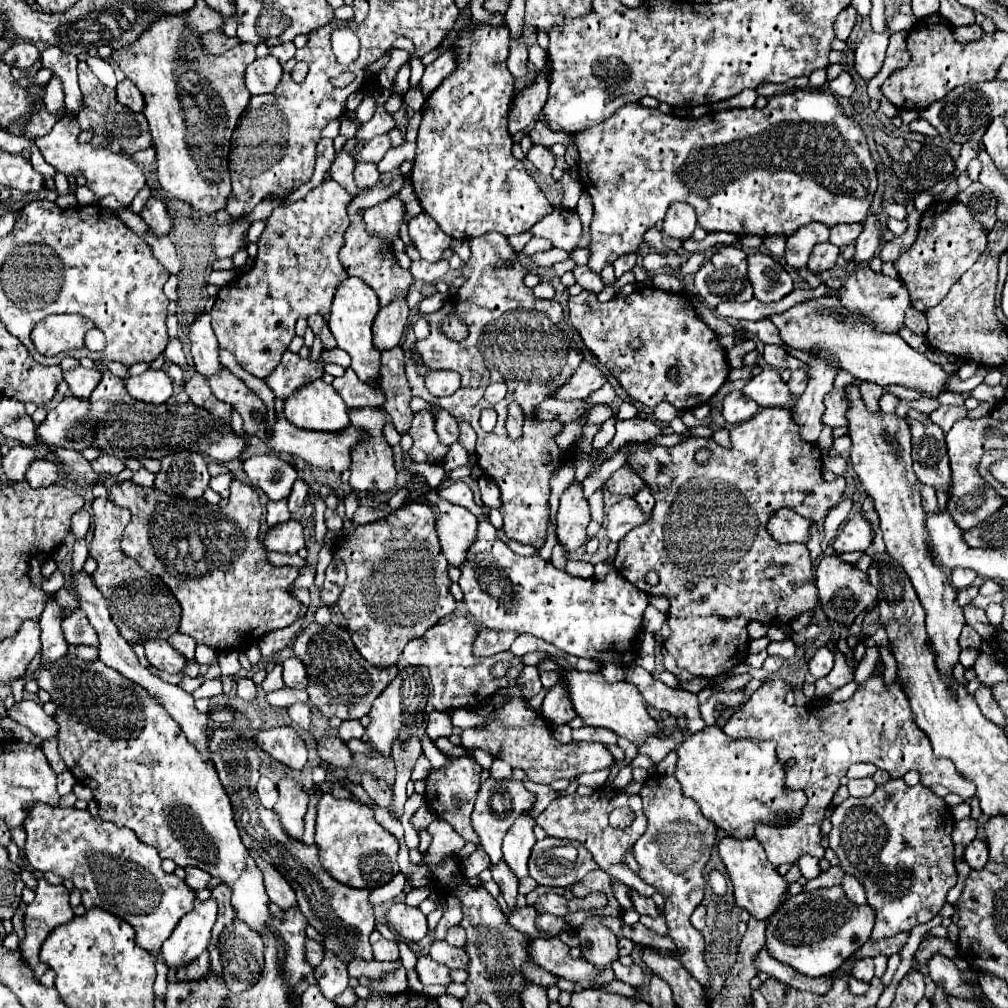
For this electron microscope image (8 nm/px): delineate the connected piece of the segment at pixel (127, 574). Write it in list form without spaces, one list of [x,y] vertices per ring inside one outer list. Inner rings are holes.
[[[96,498],[92,502],[92,514],[94,538],[88,548],[90,556],[98,562],[92,578],[98,590],[106,594],[106,600],[110,602],[110,616],[114,618],[114,624],[118,626],[122,638],[126,638],[130,644],[142,644],[156,638],[168,640],[172,634],[178,632],[182,608],[178,606],[178,600],[174,598],[170,588],[158,576],[146,572],[120,550],[120,536],[130,522],[130,512],[126,508],[114,506],[106,498]]]

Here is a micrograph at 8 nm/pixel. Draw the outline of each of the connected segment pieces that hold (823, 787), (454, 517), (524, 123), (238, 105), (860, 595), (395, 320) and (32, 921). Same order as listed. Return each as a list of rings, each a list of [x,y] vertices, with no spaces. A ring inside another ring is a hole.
[[[870,676],[862,686],[858,686],[850,700],[822,708],[788,706],[784,702],[786,692],[788,684],[784,680],[766,680],[722,728],[730,738],[742,736],[756,740],[774,740],[776,756],[786,772],[786,790],[802,790],[808,796],[808,802],[796,820],[786,824],[756,826],[754,836],[774,866],[796,864],[798,856],[804,854],[824,858],[824,848],[820,846],[820,824],[834,792],[840,786],[840,778],[856,762],[870,762],[880,770],[886,770],[892,778],[902,778],[908,770],[916,770],[920,772],[920,784],[928,788],[942,784],[964,800],[974,796],[974,784],[966,782],[950,760],[936,758],[932,754],[930,740],[914,722],[910,702],[898,682],[884,686],[880,676]]]
[[[434,490],[424,492],[416,500],[426,502],[432,510],[434,508],[438,510],[436,532],[438,532],[442,552],[450,564],[460,566],[460,562],[466,556],[468,546],[472,544],[472,540],[476,536],[476,526],[478,526],[476,516],[470,510],[440,498],[438,492],[434,492]]]
[[[538,74],[538,80],[528,88],[524,88],[524,92],[518,92],[514,98],[508,118],[510,134],[526,130],[540,114],[546,98],[548,98],[548,80],[542,74]]]
[[[184,14],[166,16],[156,20],[154,26],[150,26],[146,34],[138,38],[138,42],[116,50],[112,60],[126,74],[126,78],[132,80],[144,94],[144,116],[150,124],[150,132],[154,138],[160,186],[168,192],[168,196],[174,196],[176,200],[186,202],[192,208],[202,210],[204,214],[214,214],[226,208],[228,196],[232,192],[228,170],[230,140],[238,118],[250,102],[250,92],[244,86],[244,74],[246,66],[254,62],[256,54],[252,44],[238,44],[222,56],[210,56],[202,50],[198,38],[198,34],[186,30]]]
[[[838,554],[822,556],[822,560],[818,562],[818,566],[816,566],[816,588],[818,588],[820,606],[822,606],[824,614],[830,620],[836,620],[840,624],[854,622],[854,618],[860,612],[876,606],[876,600],[878,600],[878,590],[874,590],[874,586],[868,582],[866,574],[862,570],[858,570],[856,566],[844,562]]]
[[[394,298],[388,306],[382,306],[376,314],[372,332],[374,332],[374,346],[378,350],[388,350],[400,344],[406,324],[410,318],[410,308],[406,298]]]
[[[44,878],[38,880],[36,898],[32,904],[26,906],[24,916],[24,930],[26,938],[20,944],[22,956],[32,966],[34,974],[40,978],[46,972],[46,964],[40,962],[40,946],[46,936],[60,924],[66,924],[74,918],[72,906],[68,902],[68,890],[62,884],[48,884]]]

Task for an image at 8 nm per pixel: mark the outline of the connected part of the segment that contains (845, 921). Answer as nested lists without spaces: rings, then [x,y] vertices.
[[[842,886],[818,888],[790,896],[772,916],[766,930],[766,946],[772,958],[784,962],[804,976],[816,978],[836,972],[870,936],[874,912],[870,906],[852,904]]]

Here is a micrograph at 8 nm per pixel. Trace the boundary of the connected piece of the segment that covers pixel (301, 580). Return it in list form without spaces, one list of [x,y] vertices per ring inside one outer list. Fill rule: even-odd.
[[[306,565],[302,570],[300,570],[299,577],[294,582],[294,588],[307,588],[310,589],[314,585],[315,570]]]

